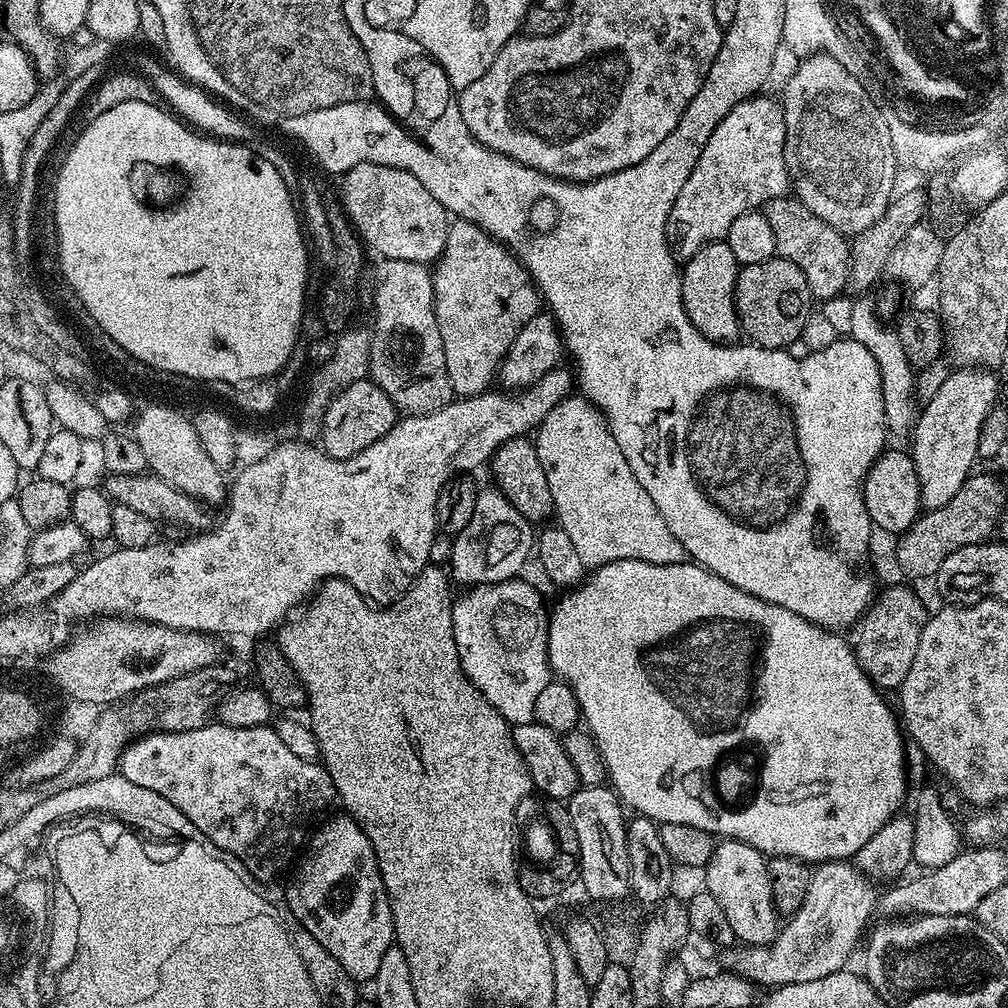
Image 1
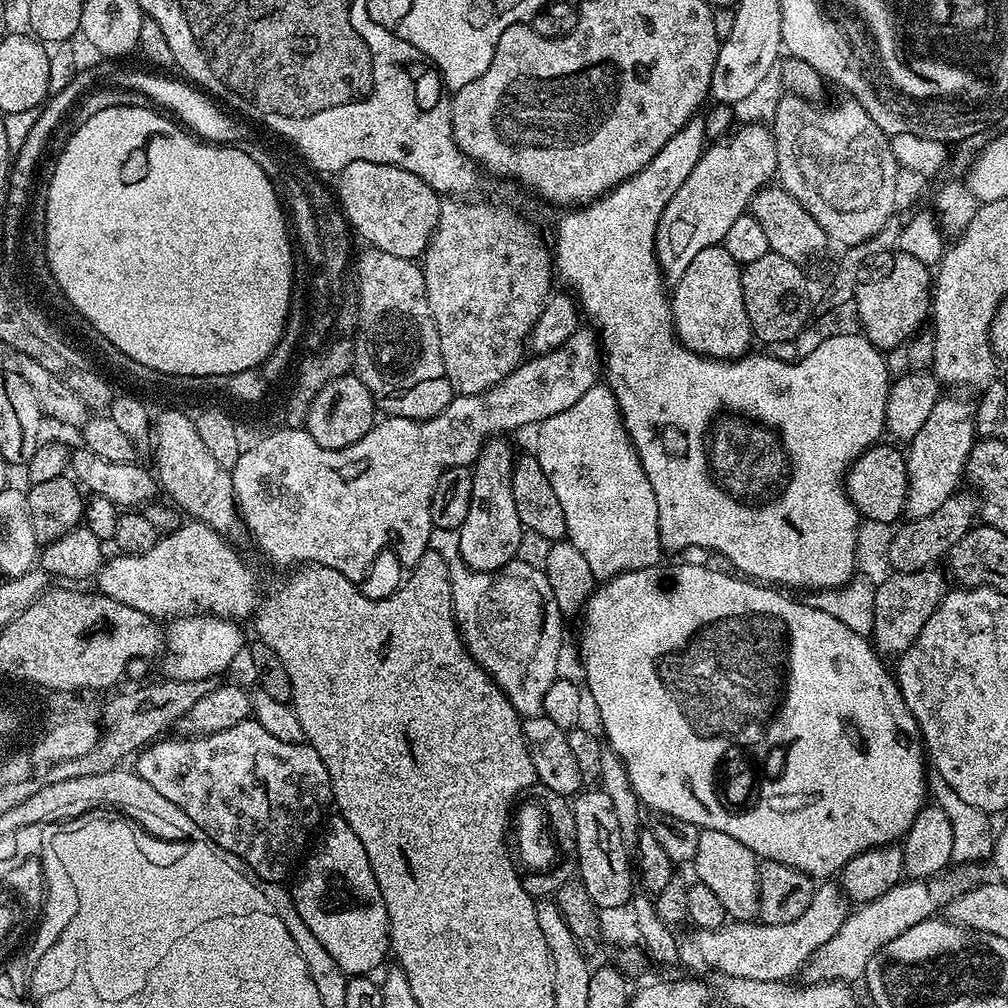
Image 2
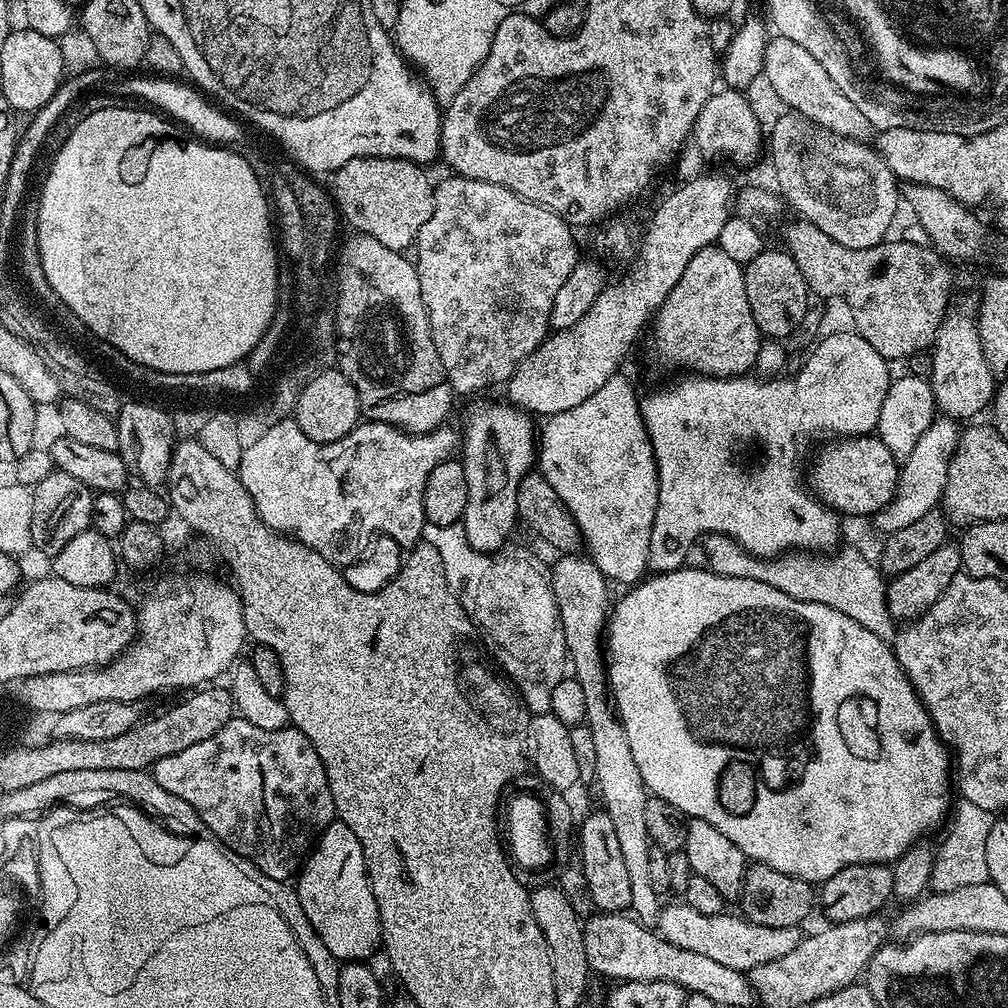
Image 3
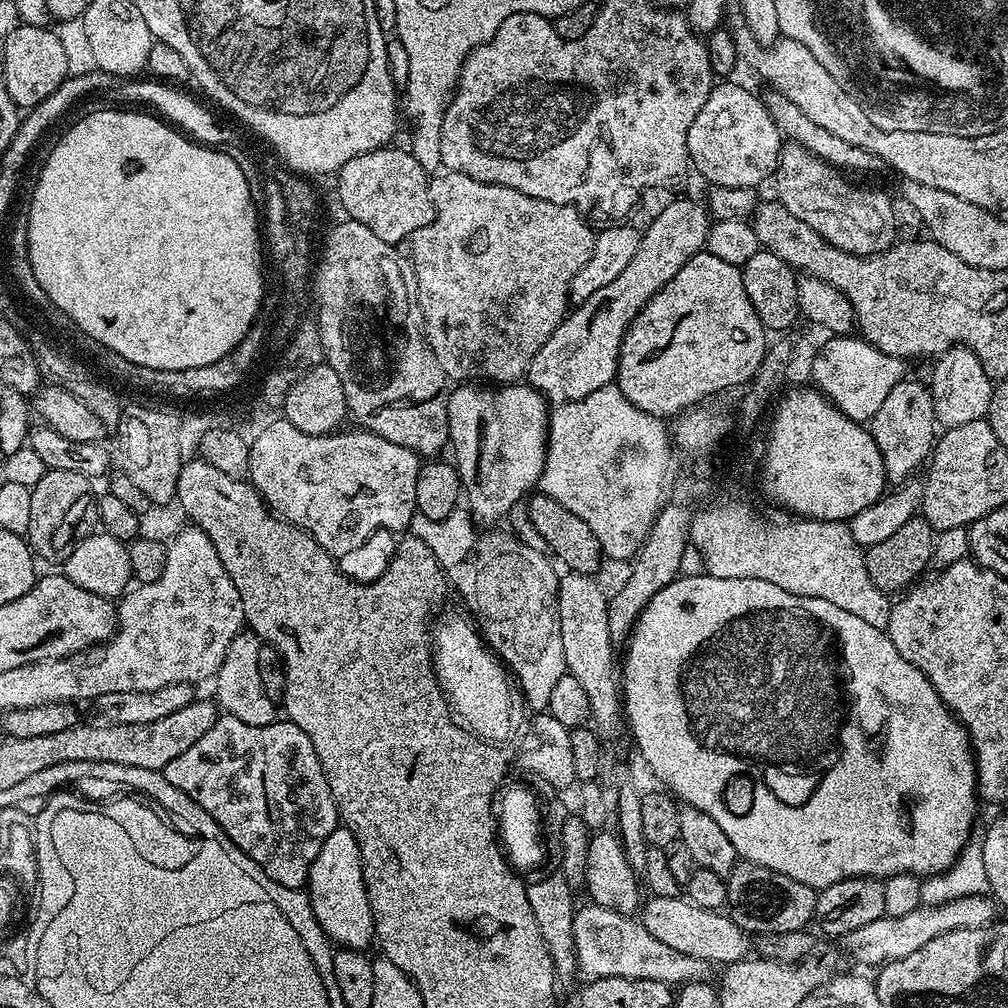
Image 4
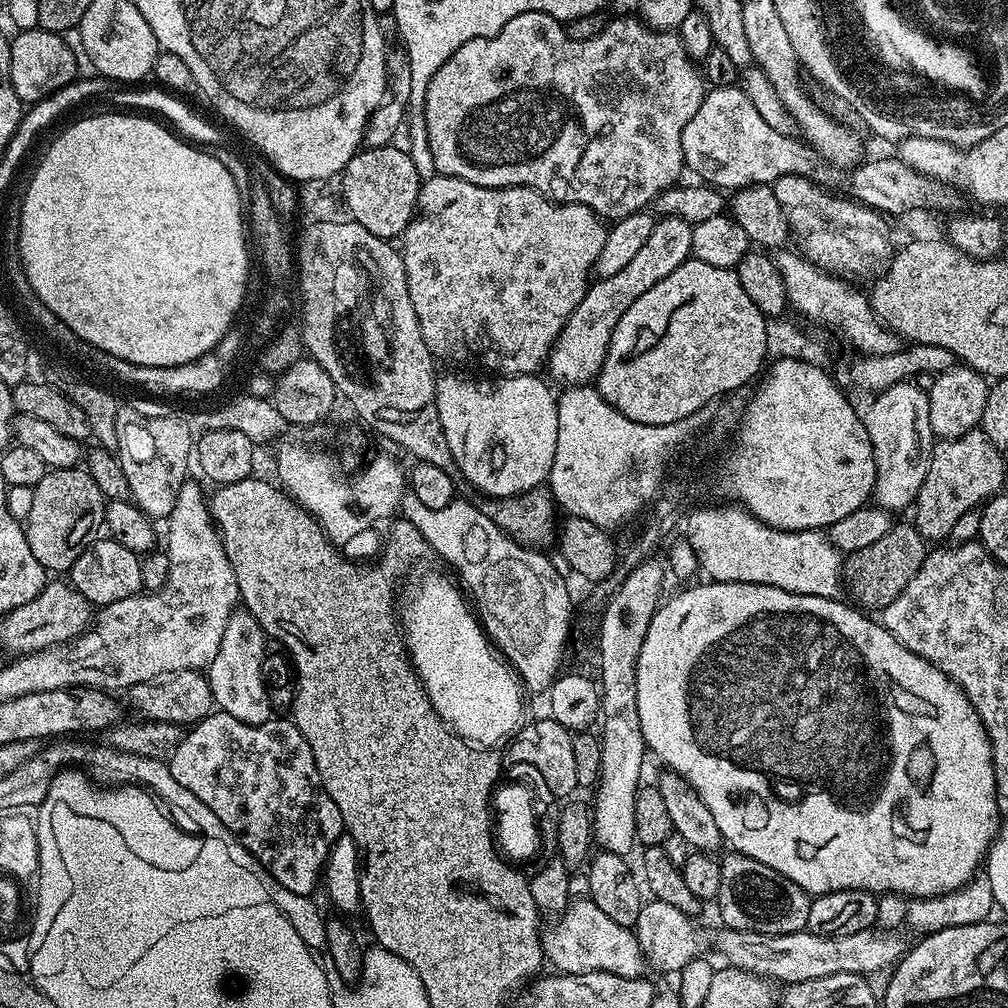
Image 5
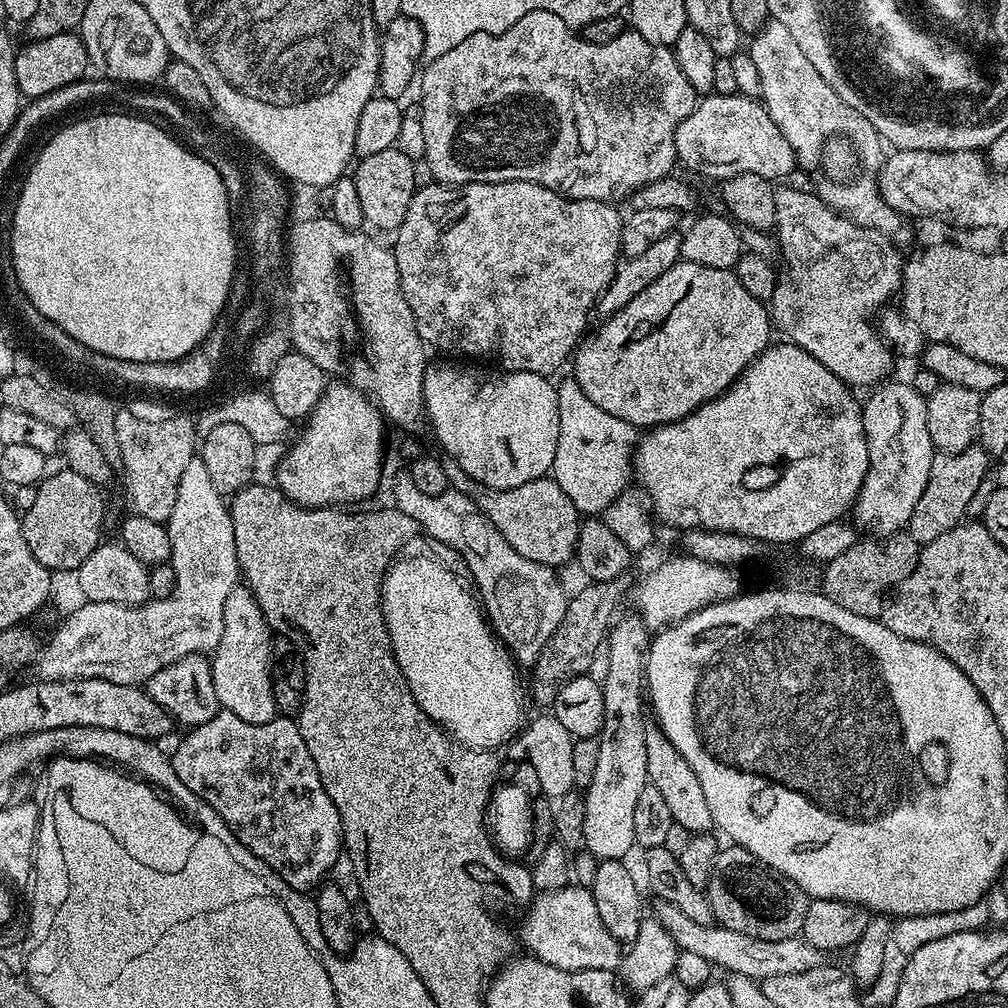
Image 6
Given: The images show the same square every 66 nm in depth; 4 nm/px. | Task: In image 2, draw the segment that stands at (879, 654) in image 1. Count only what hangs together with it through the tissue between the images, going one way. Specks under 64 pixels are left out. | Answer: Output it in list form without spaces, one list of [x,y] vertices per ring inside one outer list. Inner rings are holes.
[[[931,568],[914,572],[892,571],[884,581],[875,585],[873,612],[874,626],[872,630],[873,647],[881,655],[903,655],[921,633],[922,626],[929,620],[930,614],[944,599],[948,586],[945,573]]]

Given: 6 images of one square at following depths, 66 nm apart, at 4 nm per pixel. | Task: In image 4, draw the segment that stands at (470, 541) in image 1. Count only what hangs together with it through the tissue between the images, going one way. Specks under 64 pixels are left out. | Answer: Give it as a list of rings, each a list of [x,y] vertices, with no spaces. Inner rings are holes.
[[[464,382],[453,388],[456,389],[448,392],[448,439],[451,447],[456,447],[454,463],[460,474],[466,508],[481,525],[492,526],[495,520],[502,519],[540,483],[544,459],[548,453],[550,405],[527,382],[513,382],[503,386],[477,386],[472,382]]]

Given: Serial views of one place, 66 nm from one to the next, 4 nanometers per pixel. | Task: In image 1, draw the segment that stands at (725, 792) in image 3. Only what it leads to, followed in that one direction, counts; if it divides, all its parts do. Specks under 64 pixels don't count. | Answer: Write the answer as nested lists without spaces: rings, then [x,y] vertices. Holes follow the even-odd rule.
[[[610,562],[595,569],[575,591],[565,591],[561,596],[564,597],[556,605],[551,605],[548,618],[548,667],[572,687],[583,723],[595,738],[608,768],[607,779],[629,809],[636,808],[632,810],[649,816],[659,825],[681,823],[697,827],[716,838],[746,842],[765,857],[792,856],[809,866],[831,860],[851,861],[856,852],[903,809],[900,807],[908,792],[908,780],[904,777],[906,736],[901,721],[893,705],[891,708],[884,701],[885,693],[859,665],[853,645],[840,637],[843,635],[811,624],[782,606],[774,606],[774,602],[754,598],[695,562]]]

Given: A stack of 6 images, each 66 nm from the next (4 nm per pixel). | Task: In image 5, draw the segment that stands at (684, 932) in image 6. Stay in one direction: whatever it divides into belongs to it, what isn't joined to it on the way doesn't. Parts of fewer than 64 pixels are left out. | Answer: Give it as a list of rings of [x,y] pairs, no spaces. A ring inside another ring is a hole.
[[[873,926],[845,936],[819,936],[810,931],[794,934],[754,934],[750,930],[724,928],[717,934],[716,948],[733,968],[741,968],[769,981],[781,980],[787,986],[830,974],[858,974],[891,969],[906,951],[899,931],[884,931]]]

